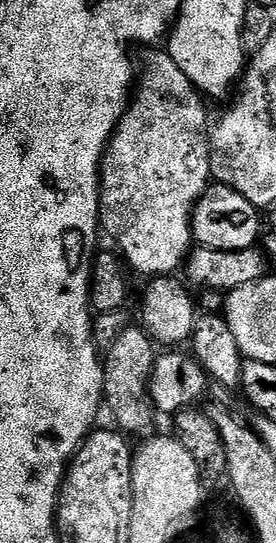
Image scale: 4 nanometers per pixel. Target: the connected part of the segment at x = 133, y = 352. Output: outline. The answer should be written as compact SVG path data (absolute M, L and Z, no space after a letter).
M141 326L138 328L126 327L117 337L117 341L108 345L107 351L104 353L105 395L108 403L110 405L113 403L113 416L117 419L118 424L116 427L130 437L145 438L154 431L155 405L151 399L151 381L157 366L158 355L154 341L148 331Z

